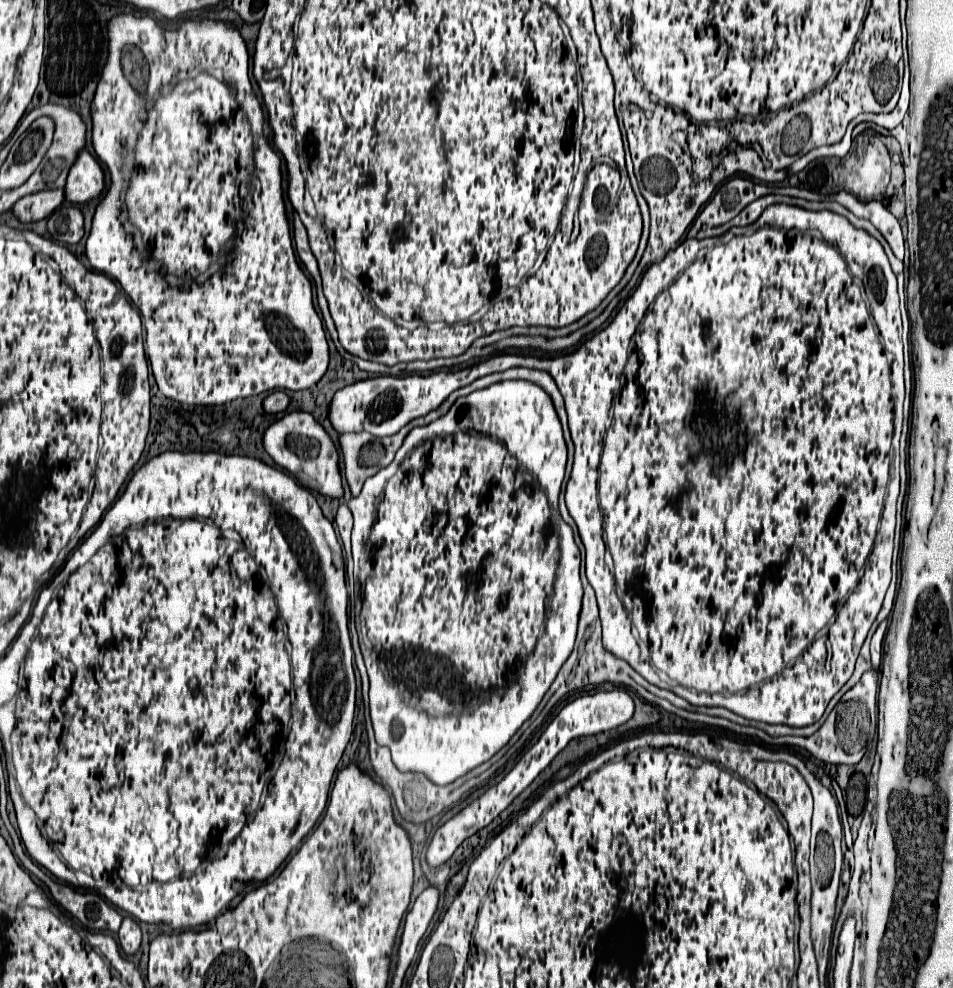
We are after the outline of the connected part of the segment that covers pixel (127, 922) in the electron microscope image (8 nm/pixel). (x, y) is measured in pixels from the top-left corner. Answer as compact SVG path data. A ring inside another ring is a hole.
M124 918L120 930L118 930L118 944L124 950L124 954L132 956L140 948L140 926L132 918Z

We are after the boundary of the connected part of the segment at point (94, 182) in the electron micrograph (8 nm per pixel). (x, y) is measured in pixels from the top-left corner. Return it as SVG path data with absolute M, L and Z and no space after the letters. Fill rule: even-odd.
M82 150L76 158L76 164L72 164L68 172L68 180L64 186L64 198L74 204L82 204L90 198L100 196L104 188L104 172L96 158Z

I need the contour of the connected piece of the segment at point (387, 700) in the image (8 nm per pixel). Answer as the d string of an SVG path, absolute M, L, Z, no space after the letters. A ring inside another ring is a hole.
M504 380L504 382L492 384L492 386L484 388L484 390L476 390L476 392L472 392L468 396L458 398L444 416L440 416L438 420L430 422L428 426L420 426L420 428L412 429L410 434L404 439L402 446L397 451L390 466L384 468L384 470L380 470L376 476L368 478L364 482L364 488L362 488L360 496L353 497L348 501L347 506L354 517L351 534L351 550L354 562L356 561L355 564L358 564L357 562L360 562L362 556L364 556L362 554L362 546L364 546L362 542L368 540L366 552L370 552L370 566L364 572L364 576L360 578L362 599L359 597L356 602L356 612L357 614L360 613L358 636L360 636L361 651L364 656L370 684L370 718L372 726L374 726L376 742L380 746L390 748L392 762L396 764L396 768L400 768L400 772L424 774L434 784L446 786L446 784L452 784L454 780L466 776L470 770L474 770L476 766L484 764L486 760L490 760L496 752L500 752L508 744L508 740L518 732L518 728L534 714L534 710L542 702L544 694L548 692L550 684L558 676L562 664L570 656L570 652L574 648L574 640L576 640L576 624L580 620L580 608L582 608L582 594L584 592L582 592L582 582L580 582L580 554L564 554L568 550L576 550L574 532L572 532L572 528L566 522L561 521L555 523L554 513L552 521L552 508L554 508L554 512L558 512L560 488L562 488L562 480L564 480L564 472L566 472L566 458L568 458L568 450L566 450L564 434L562 434L562 424L560 424L560 418L556 416L552 398L540 386L536 386L532 382L526 382L526 380ZM546 610L548 610L546 630L540 636L540 632L544 628ZM442 660L448 660L448 664L452 664L452 668L456 668L456 676L464 676L464 684L468 684L468 688L476 688L476 692L480 692L480 696L488 696L488 692L492 696L492 694L500 694L504 690L500 694L500 700L490 700L488 698L480 706L470 706L470 708L462 706L462 712L458 712L458 706L442 706L442 700L444 700L442 698L442 664L440 664ZM522 662L524 662L524 666L522 666L520 674L510 684L512 670L518 664L522 664Z

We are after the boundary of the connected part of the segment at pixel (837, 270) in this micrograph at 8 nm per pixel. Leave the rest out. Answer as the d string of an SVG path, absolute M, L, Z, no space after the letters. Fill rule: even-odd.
M774 204L762 212L756 224L750 224L744 228L732 228L728 232L734 236L728 242L722 240L722 236L704 238L704 240L688 238L678 248L668 252L662 262L652 264L644 272L634 294L618 310L614 320L570 354L562 354L554 358L536 358L536 356L524 356L524 354L496 354L480 362L478 372L474 364L470 368L462 368L456 372L432 372L426 376L420 376L420 374L376 376L376 378L360 380L334 394L328 406L328 420L338 434L366 430L372 436L392 436L410 420L438 408L448 398L448 394L474 382L476 378L484 374L502 372L514 366L546 370L556 380L564 396L568 426L570 426L572 440L576 446L574 468L566 484L566 506L578 526L580 538L586 548L586 578L598 598L604 648L612 652L616 658L626 660L650 684L668 688L694 706L722 706L748 720L802 728L822 718L832 696L852 676L858 652L866 640L866 634L872 622L876 620L876 614L882 606L884 594L892 578L896 501L900 492L899 440L905 398L904 355L901 341L904 334L904 322L902 322L899 309L897 278L890 268L886 252L882 250L882 244L874 236L868 236L864 230L854 228L842 216L836 216L834 212L828 212L828 210L812 212L798 206ZM812 230L818 230L822 238L812 236ZM700 458L706 464L710 464L706 470L706 480L702 478L702 482L694 474L696 460ZM824 626L828 626L828 634L820 636L818 632Z

